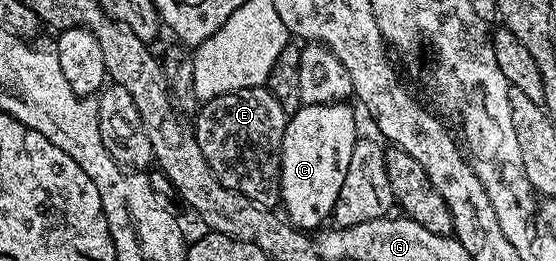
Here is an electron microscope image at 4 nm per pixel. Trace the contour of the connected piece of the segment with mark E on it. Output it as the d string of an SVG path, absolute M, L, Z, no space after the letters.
M266 85L256 86L254 90L238 90L225 96L206 99L194 115L193 133L197 144L203 150L209 168L225 188L252 198L260 206L275 208L279 201L279 169L281 168L281 144L285 136L288 114L281 104L267 90Z

